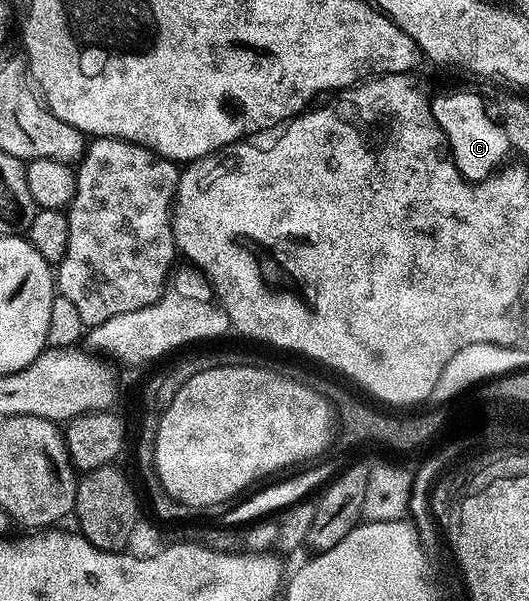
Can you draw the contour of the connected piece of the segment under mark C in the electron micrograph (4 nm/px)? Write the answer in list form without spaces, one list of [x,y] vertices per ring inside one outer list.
[[[453,89],[434,94],[431,110],[446,136],[451,160],[467,181],[486,181],[512,154],[510,139],[498,120],[491,119],[482,97],[469,89]]]

